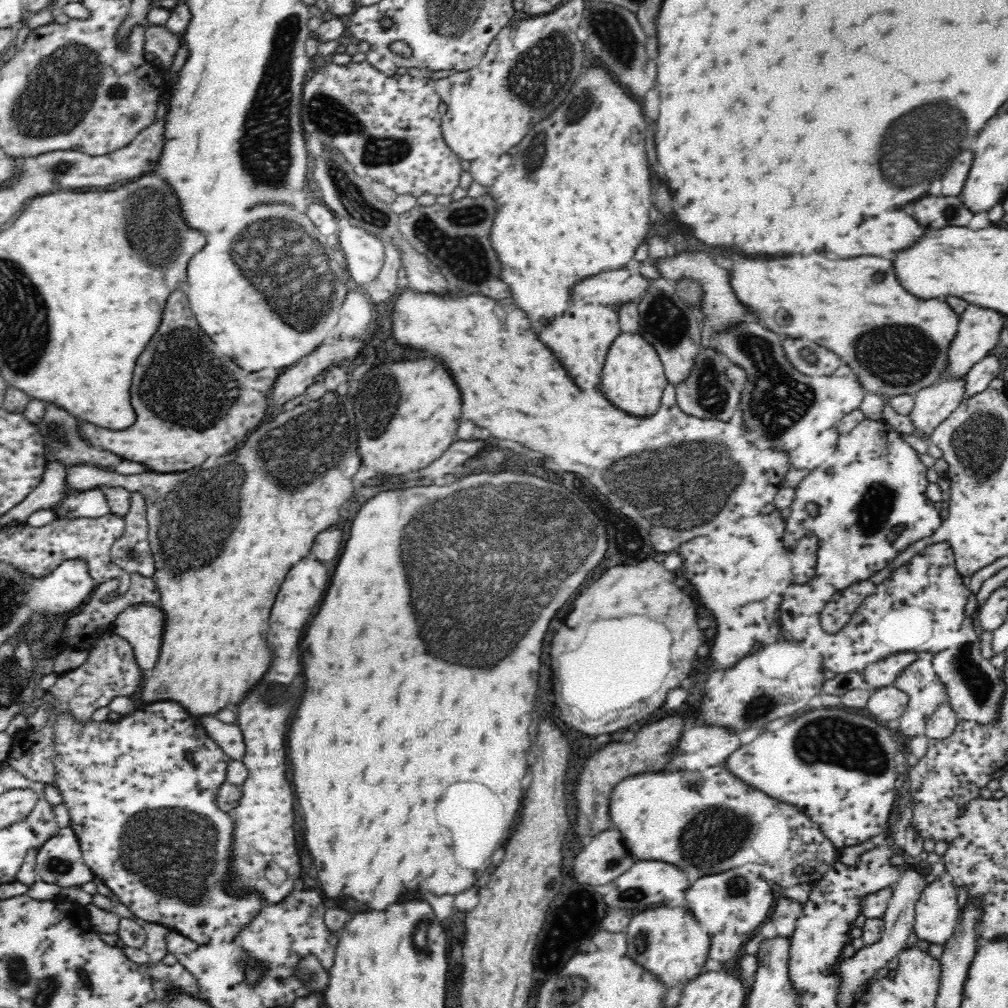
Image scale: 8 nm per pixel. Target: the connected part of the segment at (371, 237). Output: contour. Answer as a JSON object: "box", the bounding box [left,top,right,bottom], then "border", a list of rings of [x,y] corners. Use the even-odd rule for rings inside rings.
{"box":[338,226,386,285],"border":[[[346,226],[338,243],[342,244],[351,277],[358,285],[367,285],[380,274],[386,260],[382,237],[358,226]]]}

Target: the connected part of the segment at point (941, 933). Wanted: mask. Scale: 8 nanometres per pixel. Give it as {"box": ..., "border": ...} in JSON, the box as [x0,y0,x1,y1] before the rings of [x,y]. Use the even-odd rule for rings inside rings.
{"box":[914,874,960,945],"border":[[[946,874],[927,884],[915,908],[914,930],[921,940],[944,945],[952,936],[960,914],[958,888]]]}

